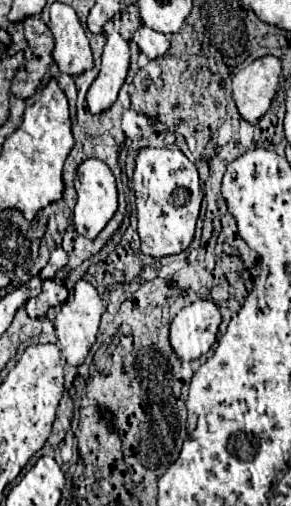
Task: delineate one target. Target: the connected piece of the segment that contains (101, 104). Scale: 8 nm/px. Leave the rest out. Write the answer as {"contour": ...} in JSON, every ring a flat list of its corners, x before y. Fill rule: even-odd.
{"contour":[[108,22,104,30,106,46,102,52,102,68,86,94,88,108,92,114,100,114,116,102,116,96,126,80,130,62,130,48,126,40,114,30,112,22]]}

